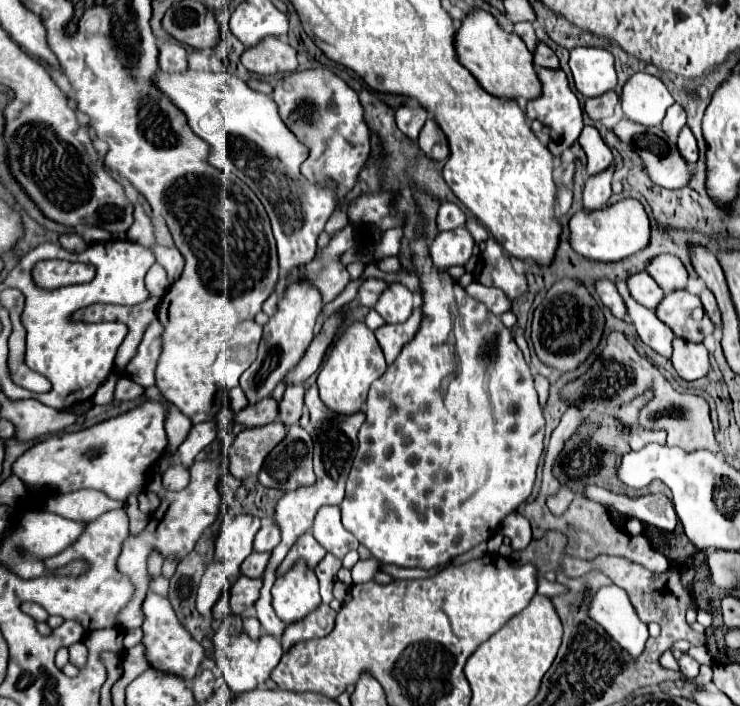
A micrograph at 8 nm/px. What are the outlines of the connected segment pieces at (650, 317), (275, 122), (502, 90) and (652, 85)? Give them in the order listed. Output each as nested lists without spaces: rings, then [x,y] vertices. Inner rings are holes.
[[[617,281],[615,285],[627,305],[629,319],[635,325],[639,339],[645,345],[649,345],[653,351],[657,351],[659,355],[669,357],[671,355],[671,341],[675,337],[673,331],[669,331],[669,327],[665,323],[661,323],[653,311],[649,311],[647,307],[641,307],[637,301],[633,301],[633,297],[629,295],[627,285],[623,281]]]
[[[157,71],[155,73],[155,85],[177,105],[177,107],[181,107],[181,111],[187,115],[187,121],[189,121],[189,127],[193,129],[193,133],[195,135],[199,135],[205,143],[209,143],[209,147],[211,147],[211,155],[209,155],[209,163],[211,165],[215,165],[217,169],[221,169],[221,171],[231,171],[233,175],[237,175],[243,183],[247,183],[251,189],[253,189],[253,193],[259,197],[259,201],[263,203],[263,207],[265,207],[265,211],[267,211],[267,215],[269,215],[269,219],[271,219],[271,227],[273,227],[273,235],[275,235],[275,239],[277,239],[277,253],[279,253],[279,267],[281,269],[293,269],[293,267],[299,267],[299,265],[305,265],[305,263],[309,263],[309,259],[313,259],[313,255],[315,255],[315,251],[317,251],[317,237],[319,237],[319,233],[323,231],[323,227],[325,227],[325,223],[327,223],[327,219],[331,217],[331,213],[337,209],[337,193],[335,193],[335,189],[329,189],[329,181],[325,181],[325,183],[309,183],[303,175],[301,175],[301,163],[307,159],[307,155],[309,155],[309,147],[305,147],[305,143],[301,143],[297,137],[293,137],[293,131],[289,131],[289,127],[285,127],[285,123],[283,123],[283,119],[281,119],[281,115],[279,115],[279,111],[277,111],[277,105],[275,105],[275,101],[269,97],[269,95],[263,95],[263,93],[259,93],[259,91],[253,91],[245,81],[241,81],[239,77],[235,77],[235,75],[231,75],[231,73],[197,73],[197,71],[185,71],[185,73],[163,73],[163,71]]]
[[[481,9],[469,13],[467,19],[463,19],[461,27],[457,29],[455,47],[459,61],[477,77],[481,87],[493,97],[501,99],[523,97],[527,101],[541,97],[541,81],[533,67],[533,55],[529,53],[521,37],[501,31],[491,13]]]
[[[639,71],[625,81],[619,103],[627,119],[649,127],[661,125],[665,111],[675,101],[667,87],[661,83],[661,79]]]

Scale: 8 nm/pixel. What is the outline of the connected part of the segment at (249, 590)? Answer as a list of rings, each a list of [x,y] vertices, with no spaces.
[[[241,575],[231,591],[229,591],[229,609],[233,615],[241,615],[243,611],[249,611],[253,603],[259,599],[259,589],[261,589],[261,579],[249,579]]]

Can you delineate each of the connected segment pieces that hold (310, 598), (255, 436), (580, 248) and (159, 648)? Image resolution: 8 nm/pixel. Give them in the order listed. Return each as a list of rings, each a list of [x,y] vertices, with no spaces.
[[[301,559],[287,573],[277,577],[271,595],[275,613],[287,625],[303,619],[321,603],[317,575]]]
[[[273,421],[263,427],[243,429],[233,445],[225,447],[223,457],[229,465],[229,471],[237,479],[253,477],[261,471],[261,465],[265,457],[271,453],[271,449],[283,441],[287,429],[283,423]]]
[[[623,199],[601,211],[579,211],[569,221],[569,243],[575,253],[595,261],[619,261],[629,257],[649,243],[649,217],[635,199]]]
[[[149,591],[149,595],[145,597],[145,603],[143,603],[143,615],[145,615],[145,621],[141,625],[141,629],[143,629],[143,641],[141,643],[145,647],[147,663],[159,671],[181,675],[185,681],[193,681],[195,675],[199,673],[199,665],[205,657],[203,647],[179,623],[177,615],[173,613],[169,599]]]

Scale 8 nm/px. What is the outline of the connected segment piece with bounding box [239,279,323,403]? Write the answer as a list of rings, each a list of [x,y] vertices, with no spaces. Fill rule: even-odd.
[[[297,281],[291,283],[285,289],[285,295],[277,303],[277,311],[269,321],[263,325],[263,339],[259,343],[259,353],[255,363],[241,375],[241,389],[249,403],[257,403],[265,397],[271,395],[275,385],[297,365],[297,361],[303,357],[307,345],[313,339],[313,327],[315,319],[321,313],[323,303],[321,303],[321,293],[311,281]]]

